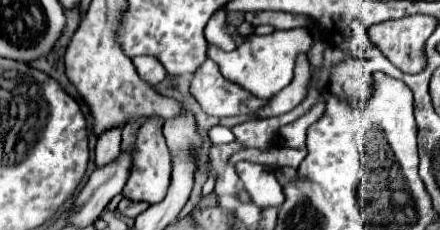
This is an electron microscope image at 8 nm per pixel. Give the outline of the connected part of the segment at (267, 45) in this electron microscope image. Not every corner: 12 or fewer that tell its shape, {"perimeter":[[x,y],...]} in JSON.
{"perimeter":[[308,28],[240,36],[236,50],[210,46],[224,78],[262,100],[292,82],[308,54]]}

